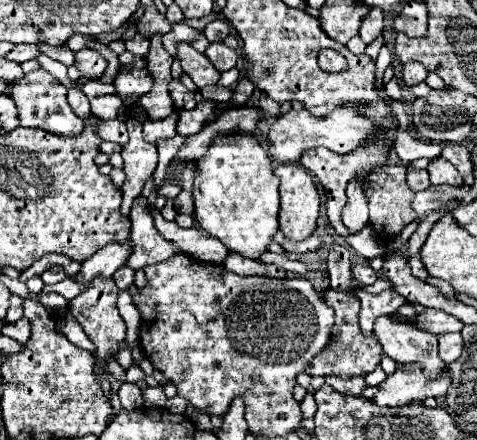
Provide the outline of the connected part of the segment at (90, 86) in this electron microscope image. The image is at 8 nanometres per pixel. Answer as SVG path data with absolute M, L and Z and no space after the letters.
M100 80L88 81L82 87L82 91L89 100L100 95L119 95L113 84L103 84Z

